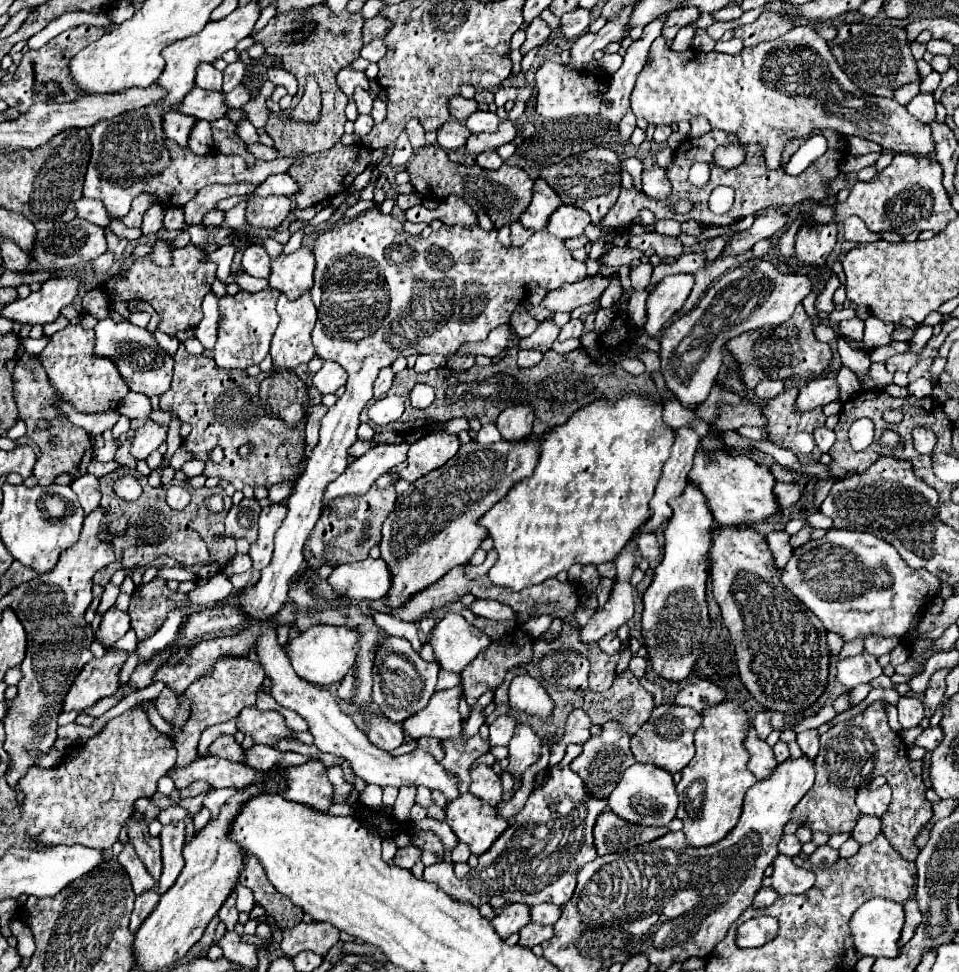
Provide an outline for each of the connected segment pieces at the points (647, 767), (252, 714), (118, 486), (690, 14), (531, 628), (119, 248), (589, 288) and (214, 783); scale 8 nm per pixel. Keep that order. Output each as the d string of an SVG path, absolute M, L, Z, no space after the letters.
M632 764L624 772L622 780L616 784L614 792L608 796L608 802L610 810L628 822L642 826L668 826L670 820L676 816L678 794L676 784L666 770L652 764Z
M256 706L244 708L236 722L240 732L250 732L256 744L274 746L282 738L290 736L290 728L284 724L284 716L280 712L262 712Z
M122 476L114 482L114 492L122 500L136 500L142 494L142 486L134 476Z
M686 8L686 10L678 10L678 12L670 12L666 14L666 22L664 26L686 26L688 22L696 20L700 14L696 12L696 8Z
M538 616L538 618L532 618L526 624L522 624L522 628L528 630L532 634L532 638L538 638L542 632L546 632L546 628L550 626L550 622L552 622L550 616Z
M106 226L106 240L108 240L108 250L110 252L114 252L114 256L120 260L122 258L122 252L124 252L124 248L126 248L126 240L122 240L122 238L118 238L112 230L110 230L110 226Z
M610 268L608 272L598 272L596 276L584 278L574 284L564 284L564 286L548 292L548 296L544 298L542 304L546 308L550 308L552 312L570 314L574 308L578 308L582 304L596 302L612 278L614 278L614 268Z
M198 758L188 766L174 766L166 772L178 790L184 790L194 780L206 780L212 788L244 788L262 780L262 772L252 770L248 764L234 764L220 758Z

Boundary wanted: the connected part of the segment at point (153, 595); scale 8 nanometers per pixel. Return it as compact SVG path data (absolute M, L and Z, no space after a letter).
M154 578L148 584L142 584L130 600L130 618L132 618L132 630L136 632L138 640L146 640L152 634L158 632L162 622L166 620L166 614L174 608L182 608L182 624L188 620L188 616L204 610L214 608L222 602L212 602L206 606L190 604L188 596L182 592L172 592L166 586L166 580Z

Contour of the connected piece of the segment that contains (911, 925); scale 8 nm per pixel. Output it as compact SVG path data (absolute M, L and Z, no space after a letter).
M908 900L904 904L904 910L906 910L906 924L904 924L904 930L902 930L902 946L914 936L914 930L918 928L920 918L922 918L922 912L920 912L916 900Z

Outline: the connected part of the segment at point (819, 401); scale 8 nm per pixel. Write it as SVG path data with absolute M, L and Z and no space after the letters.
M818 378L810 380L806 386L800 388L798 396L798 410L814 410L818 406L826 406L830 402L840 400L838 382L832 378Z

